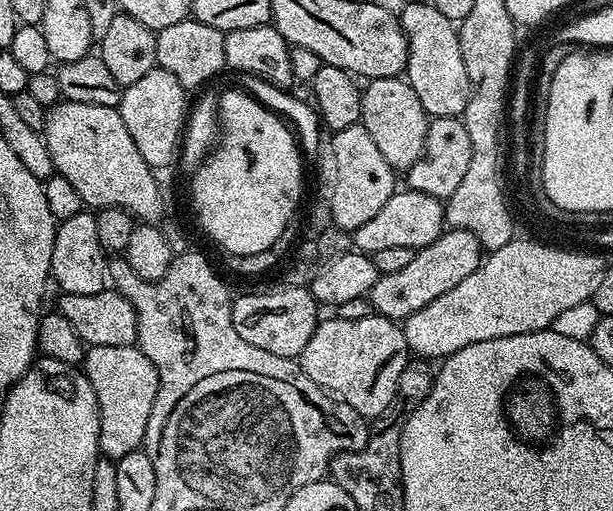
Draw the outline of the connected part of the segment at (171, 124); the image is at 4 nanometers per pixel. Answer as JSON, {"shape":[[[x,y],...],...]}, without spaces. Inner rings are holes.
{"shape":[[[161,68],[155,69],[148,76],[140,76],[136,84],[127,86],[122,91],[122,103],[116,109],[128,132],[132,132],[132,140],[136,148],[140,148],[140,156],[144,156],[144,160],[152,168],[175,161],[183,136],[184,119],[188,113],[186,94],[184,87],[167,70]]]}

